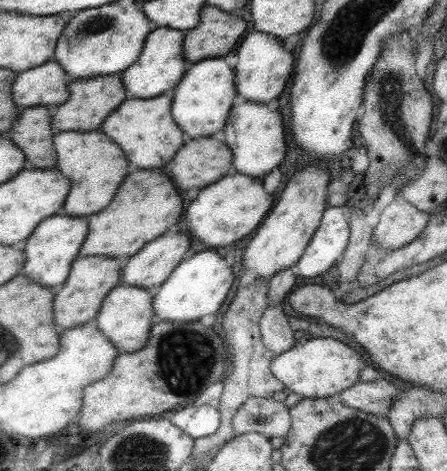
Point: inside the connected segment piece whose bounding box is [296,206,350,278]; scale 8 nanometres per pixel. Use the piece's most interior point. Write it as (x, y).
(328, 243)

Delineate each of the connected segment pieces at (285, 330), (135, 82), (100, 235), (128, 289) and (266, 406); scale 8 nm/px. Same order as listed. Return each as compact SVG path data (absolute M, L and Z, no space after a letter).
M286 302L276 306L268 306L260 319L263 343L275 354L282 354L294 346L294 332L284 312Z
M158 27L148 34L142 55L136 63L122 72L122 82L126 85L126 98L154 98L164 93L172 93L184 77L189 66L184 58L184 31L170 27Z
M162 169L136 170L127 174L112 202L100 212L91 214L89 231L80 247L79 256L109 256L125 260L136 254L147 242L170 230L184 212L178 187Z
M121 282L108 293L94 324L109 338L109 341L112 341L112 344L116 345L120 353L136 352L144 348L148 342L150 329L157 318L153 305L154 297L154 291Z
M249 398L233 418L234 432L238 435L254 432L267 437L285 437L290 427L289 409L273 398Z

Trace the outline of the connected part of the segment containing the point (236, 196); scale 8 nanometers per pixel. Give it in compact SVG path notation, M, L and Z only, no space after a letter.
M237 170L229 171L219 182L204 187L186 208L190 234L206 246L230 246L236 240L247 240L267 217L275 201L273 193L264 190L263 180Z

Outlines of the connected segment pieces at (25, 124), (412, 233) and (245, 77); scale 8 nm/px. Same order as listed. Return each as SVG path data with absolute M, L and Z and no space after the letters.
M49 106L28 108L20 114L18 122L10 130L11 139L25 152L30 166L51 169L58 164L52 112Z
M396 196L386 205L379 216L378 224L373 228L374 243L385 251L402 248L420 236L428 226L429 217L429 213L418 210L404 197Z
M256 30L250 32L237 48L237 56L238 63L234 72L238 95L266 105L270 100L278 98L286 86L290 86L296 64L296 52L292 52L290 44L284 44L277 36Z

